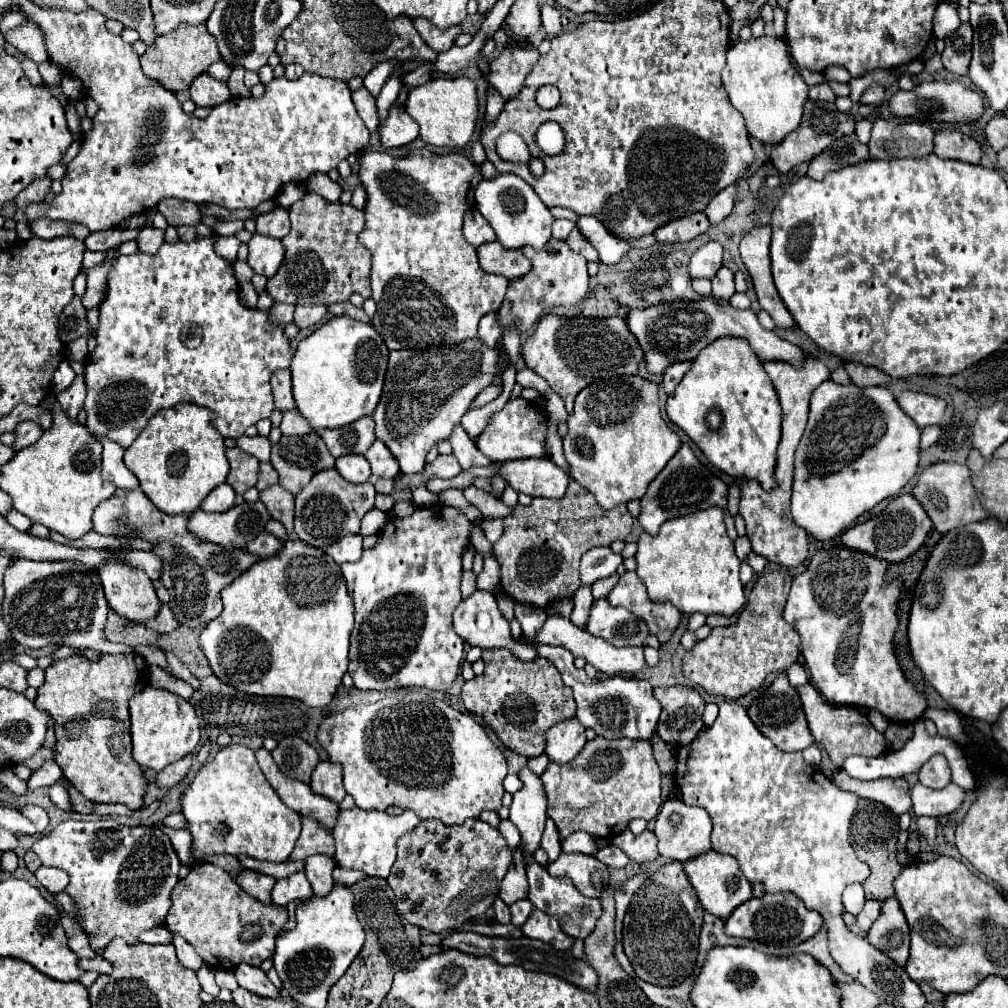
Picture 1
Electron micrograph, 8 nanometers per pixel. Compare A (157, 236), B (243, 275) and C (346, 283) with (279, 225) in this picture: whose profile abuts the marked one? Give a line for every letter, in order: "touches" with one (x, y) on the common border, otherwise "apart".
A: apart
B: apart
C: touches (289, 225)

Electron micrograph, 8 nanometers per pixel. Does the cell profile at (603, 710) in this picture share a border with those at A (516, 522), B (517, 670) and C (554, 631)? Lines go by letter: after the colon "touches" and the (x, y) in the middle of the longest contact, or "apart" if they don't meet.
A: touches (530, 605)
B: touches (562, 680)
C: touches (551, 644)

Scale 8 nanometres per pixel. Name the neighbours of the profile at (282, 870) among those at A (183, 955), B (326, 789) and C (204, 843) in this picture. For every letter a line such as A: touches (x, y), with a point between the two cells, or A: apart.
A: apart
B: apart
C: touches (262, 861)

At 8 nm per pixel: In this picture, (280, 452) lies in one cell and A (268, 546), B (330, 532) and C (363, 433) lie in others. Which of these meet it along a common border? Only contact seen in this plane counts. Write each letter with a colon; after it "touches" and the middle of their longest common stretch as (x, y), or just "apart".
A: apart
B: touches (312, 477)
C: touches (326, 446)

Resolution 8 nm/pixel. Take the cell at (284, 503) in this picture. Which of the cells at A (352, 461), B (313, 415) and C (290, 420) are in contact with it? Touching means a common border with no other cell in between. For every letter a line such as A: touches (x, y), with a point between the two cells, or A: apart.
A: apart
B: apart
C: apart

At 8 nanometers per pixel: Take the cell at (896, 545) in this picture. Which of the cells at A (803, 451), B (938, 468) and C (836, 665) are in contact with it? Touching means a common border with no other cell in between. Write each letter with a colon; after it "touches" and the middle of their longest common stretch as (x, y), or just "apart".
A: touches (845, 532)
B: touches (923, 508)
C: touches (863, 551)

